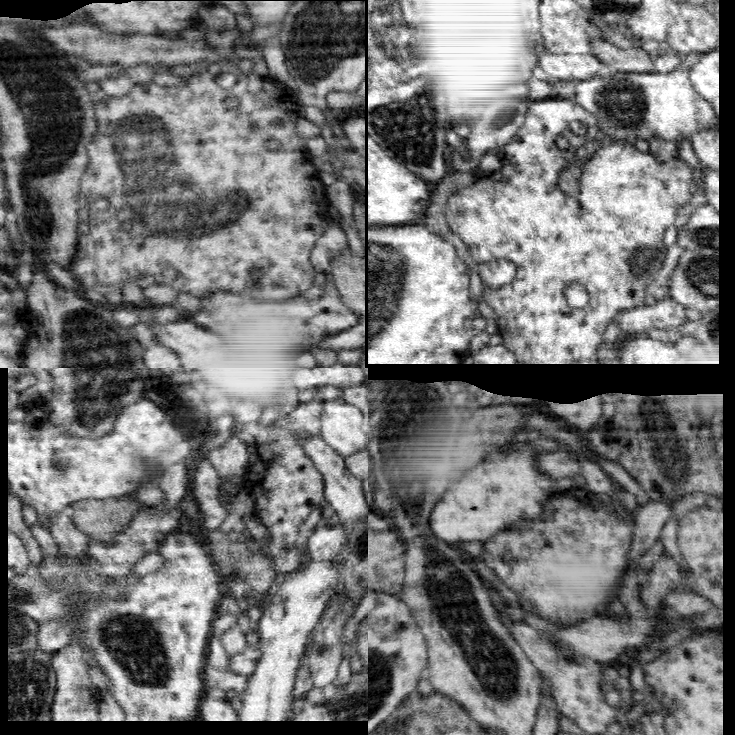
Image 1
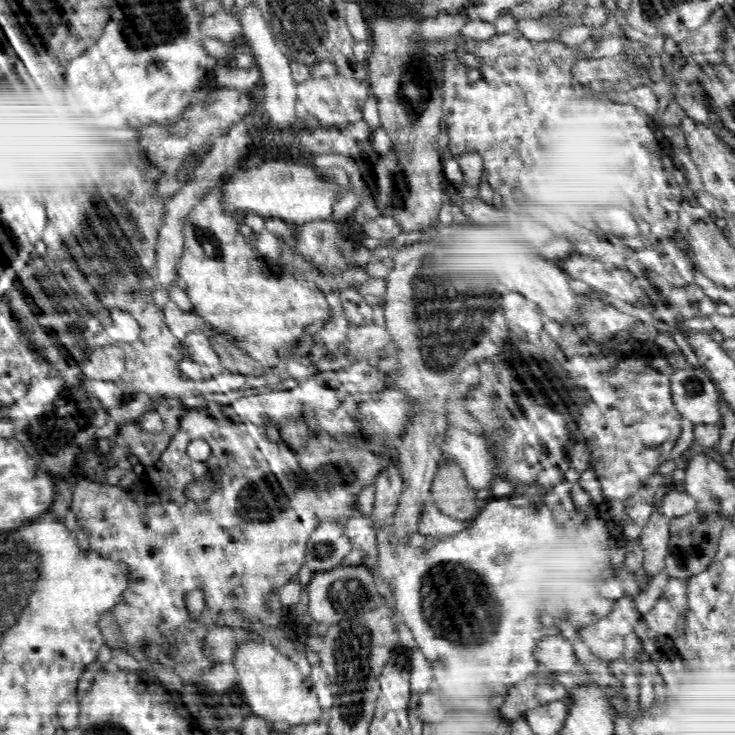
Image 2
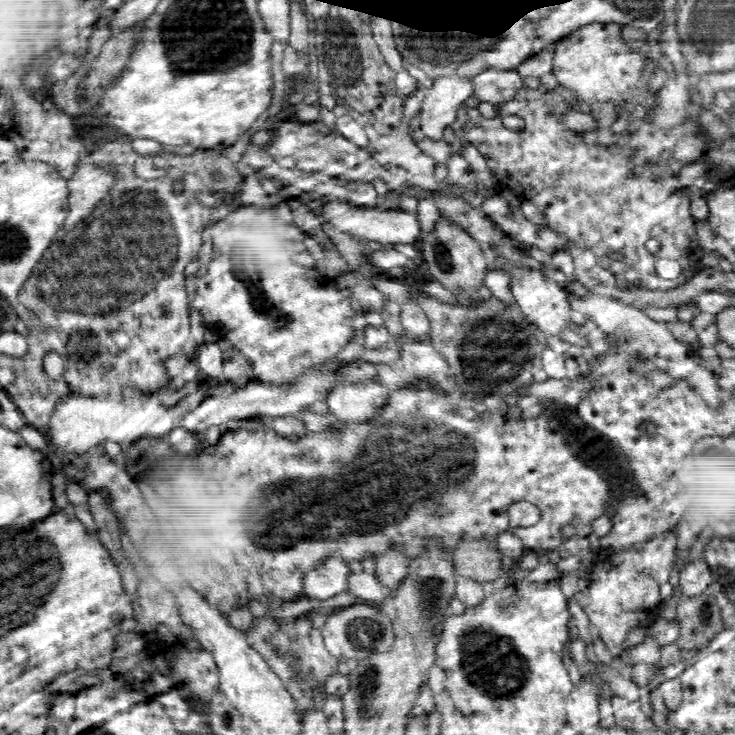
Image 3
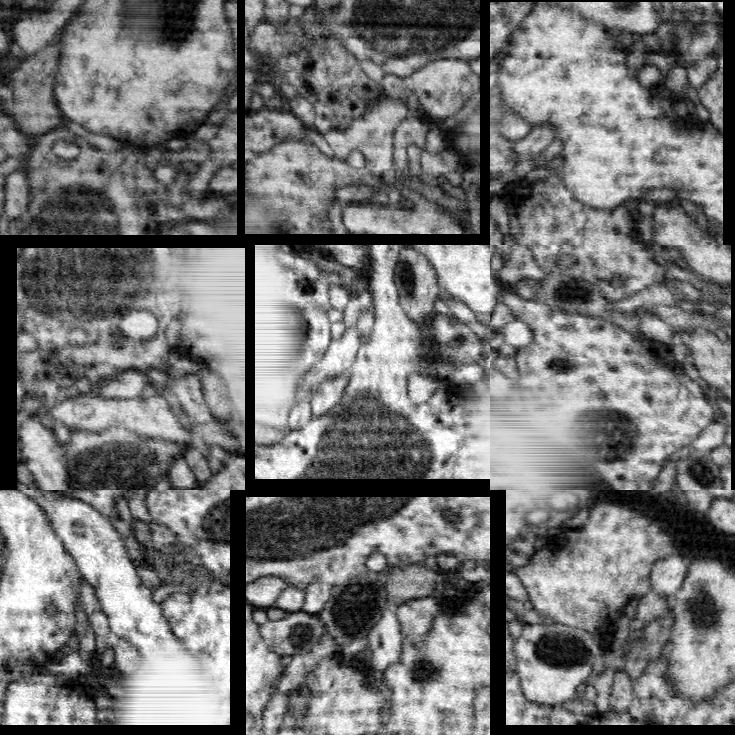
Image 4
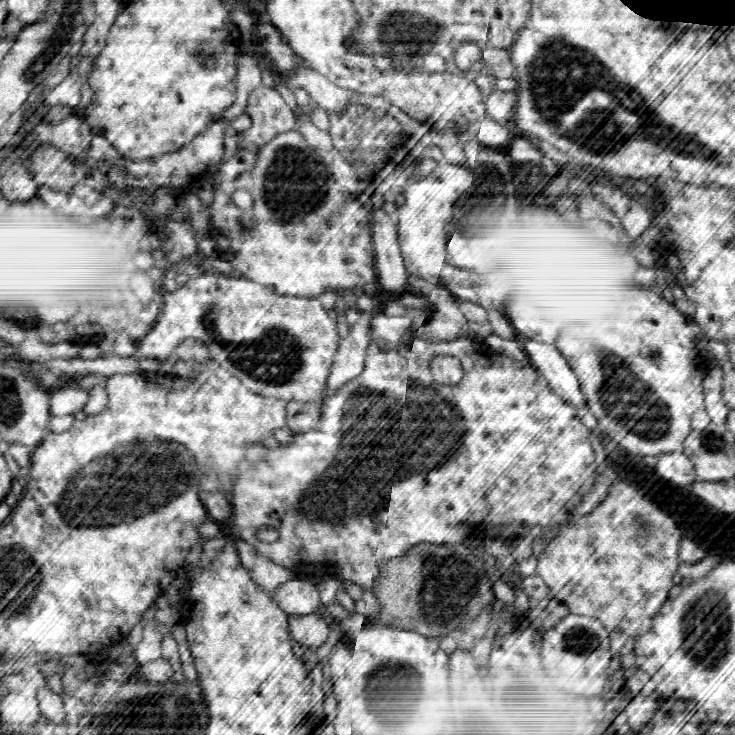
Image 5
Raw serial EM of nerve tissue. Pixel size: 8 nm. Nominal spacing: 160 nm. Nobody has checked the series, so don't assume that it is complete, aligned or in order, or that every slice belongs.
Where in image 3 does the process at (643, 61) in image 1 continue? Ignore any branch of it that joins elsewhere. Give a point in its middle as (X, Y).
(237, 368)

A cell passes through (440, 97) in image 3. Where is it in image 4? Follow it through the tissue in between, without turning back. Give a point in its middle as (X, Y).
(375, 137)

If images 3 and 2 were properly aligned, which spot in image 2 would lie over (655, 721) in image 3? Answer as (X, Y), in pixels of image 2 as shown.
(646, 648)

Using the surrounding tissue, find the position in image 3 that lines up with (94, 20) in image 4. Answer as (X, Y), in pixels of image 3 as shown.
(149, 31)

